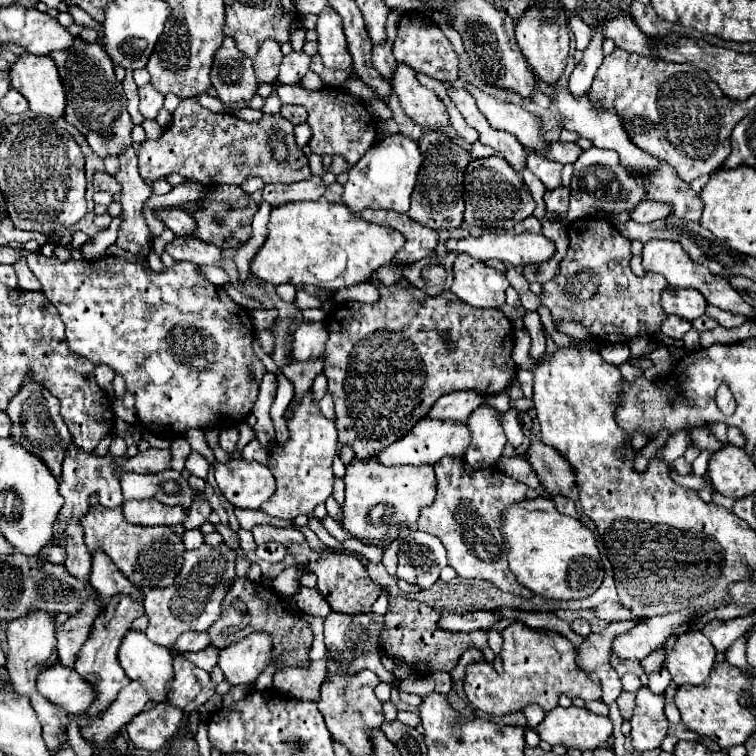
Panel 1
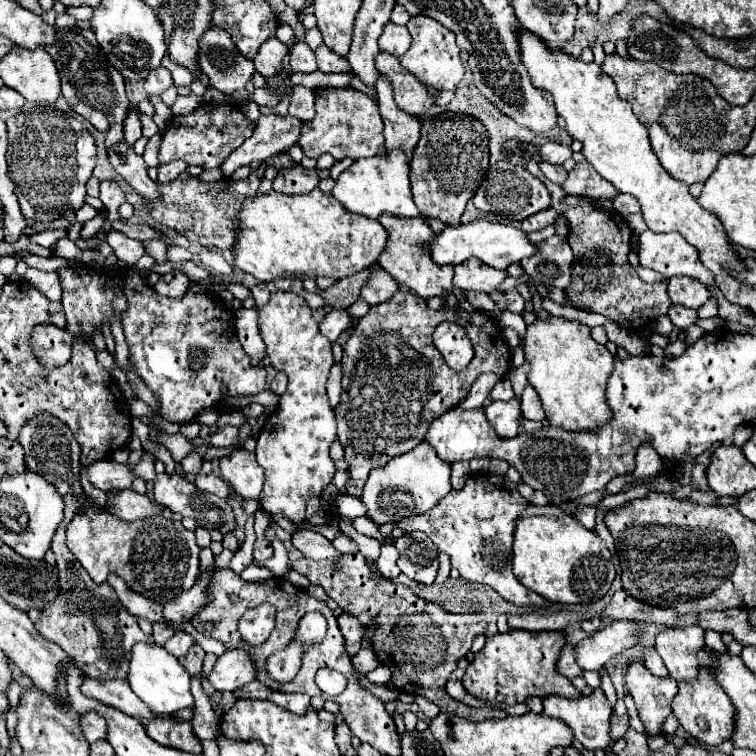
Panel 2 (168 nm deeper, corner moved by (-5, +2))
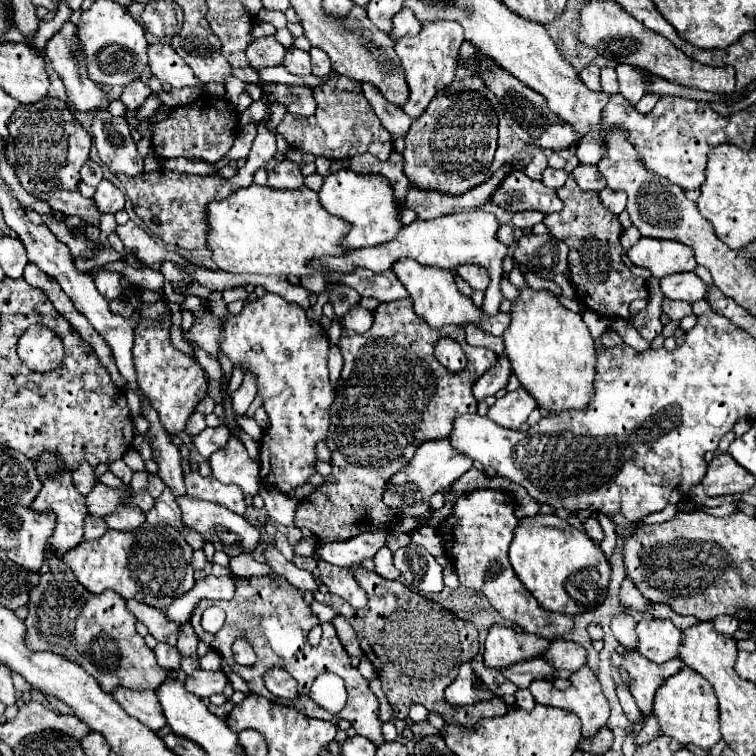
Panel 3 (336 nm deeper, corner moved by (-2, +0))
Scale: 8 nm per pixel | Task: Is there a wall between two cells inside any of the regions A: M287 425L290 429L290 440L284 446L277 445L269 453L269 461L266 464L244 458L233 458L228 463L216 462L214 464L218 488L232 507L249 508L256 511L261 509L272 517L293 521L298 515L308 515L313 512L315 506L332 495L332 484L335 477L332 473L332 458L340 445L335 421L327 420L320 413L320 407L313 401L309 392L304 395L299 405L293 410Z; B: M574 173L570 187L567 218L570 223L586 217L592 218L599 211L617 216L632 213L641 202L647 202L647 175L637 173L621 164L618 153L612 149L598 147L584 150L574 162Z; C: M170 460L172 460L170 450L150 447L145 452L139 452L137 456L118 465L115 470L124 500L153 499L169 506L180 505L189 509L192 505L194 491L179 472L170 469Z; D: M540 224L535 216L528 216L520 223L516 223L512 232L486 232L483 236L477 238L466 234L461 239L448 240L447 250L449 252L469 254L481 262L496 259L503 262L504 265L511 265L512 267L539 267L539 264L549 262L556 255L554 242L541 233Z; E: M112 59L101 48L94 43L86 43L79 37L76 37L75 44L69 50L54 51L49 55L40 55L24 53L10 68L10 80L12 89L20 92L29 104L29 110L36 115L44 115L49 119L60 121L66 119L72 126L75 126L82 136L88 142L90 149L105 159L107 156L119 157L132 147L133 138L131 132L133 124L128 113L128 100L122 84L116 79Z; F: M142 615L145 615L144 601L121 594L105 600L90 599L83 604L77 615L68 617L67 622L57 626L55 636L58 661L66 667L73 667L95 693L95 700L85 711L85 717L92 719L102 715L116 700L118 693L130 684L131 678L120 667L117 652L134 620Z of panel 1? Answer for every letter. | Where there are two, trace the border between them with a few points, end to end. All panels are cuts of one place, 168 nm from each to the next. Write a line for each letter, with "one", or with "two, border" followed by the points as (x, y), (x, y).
A: two, border (266, 463), (274, 479), (275, 491), (261, 509)
B: one
C: two, border (169, 469), (155, 473), (138, 473), (125, 469), (119, 475)
D: two, border (512, 232), (522, 233), (529, 231), (540, 233)
E: two, border (49, 54), (55, 63), (66, 93), (66, 106), (63, 117)
F: two, border (104, 600), (104, 606), (95, 617), (90, 631), (72, 664), (73, 666)

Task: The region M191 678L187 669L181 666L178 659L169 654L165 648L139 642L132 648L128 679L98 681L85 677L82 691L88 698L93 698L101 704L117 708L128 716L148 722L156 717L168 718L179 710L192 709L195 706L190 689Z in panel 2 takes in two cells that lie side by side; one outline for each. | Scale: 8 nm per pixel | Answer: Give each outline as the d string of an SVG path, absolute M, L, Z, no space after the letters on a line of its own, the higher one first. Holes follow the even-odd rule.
M139 642L133 646L128 682L133 692L145 702L146 706L151 709L151 712L156 717L168 718L172 714L179 712L179 710L183 710L184 708L192 709L195 706L195 700L190 689L191 678L192 676L189 675L184 666L181 666L178 659L169 654L162 646L150 645L144 642Z
M89 677L84 678L82 691L88 698L93 698L101 704L117 708L128 716L144 722L153 721L156 715L146 706L145 702L133 692L128 679L98 681Z

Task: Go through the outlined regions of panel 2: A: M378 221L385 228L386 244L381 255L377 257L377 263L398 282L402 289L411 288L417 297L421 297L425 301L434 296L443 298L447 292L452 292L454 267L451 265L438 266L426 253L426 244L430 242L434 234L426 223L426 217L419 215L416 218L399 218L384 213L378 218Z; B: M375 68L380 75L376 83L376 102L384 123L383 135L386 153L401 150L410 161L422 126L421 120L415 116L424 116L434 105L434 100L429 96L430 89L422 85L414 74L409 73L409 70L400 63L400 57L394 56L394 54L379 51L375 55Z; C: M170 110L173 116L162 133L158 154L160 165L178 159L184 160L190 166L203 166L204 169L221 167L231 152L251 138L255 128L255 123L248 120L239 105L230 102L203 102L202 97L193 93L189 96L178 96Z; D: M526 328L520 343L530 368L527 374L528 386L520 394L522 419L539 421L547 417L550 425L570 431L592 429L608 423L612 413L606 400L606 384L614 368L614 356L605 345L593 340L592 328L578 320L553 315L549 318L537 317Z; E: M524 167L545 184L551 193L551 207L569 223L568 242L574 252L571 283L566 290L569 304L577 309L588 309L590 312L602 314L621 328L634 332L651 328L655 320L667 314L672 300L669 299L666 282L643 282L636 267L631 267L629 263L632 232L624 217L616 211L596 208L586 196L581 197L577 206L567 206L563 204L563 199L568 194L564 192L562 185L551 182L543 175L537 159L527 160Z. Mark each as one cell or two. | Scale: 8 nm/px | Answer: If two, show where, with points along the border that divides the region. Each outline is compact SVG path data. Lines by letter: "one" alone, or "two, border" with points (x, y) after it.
A: one
B: two, border (380, 75), (389, 82), (393, 100), (403, 110), (414, 116)
C: two, border (203, 102), (188, 113), (173, 116)
D: two, border (528, 385), (536, 392), (546, 416)
E: one

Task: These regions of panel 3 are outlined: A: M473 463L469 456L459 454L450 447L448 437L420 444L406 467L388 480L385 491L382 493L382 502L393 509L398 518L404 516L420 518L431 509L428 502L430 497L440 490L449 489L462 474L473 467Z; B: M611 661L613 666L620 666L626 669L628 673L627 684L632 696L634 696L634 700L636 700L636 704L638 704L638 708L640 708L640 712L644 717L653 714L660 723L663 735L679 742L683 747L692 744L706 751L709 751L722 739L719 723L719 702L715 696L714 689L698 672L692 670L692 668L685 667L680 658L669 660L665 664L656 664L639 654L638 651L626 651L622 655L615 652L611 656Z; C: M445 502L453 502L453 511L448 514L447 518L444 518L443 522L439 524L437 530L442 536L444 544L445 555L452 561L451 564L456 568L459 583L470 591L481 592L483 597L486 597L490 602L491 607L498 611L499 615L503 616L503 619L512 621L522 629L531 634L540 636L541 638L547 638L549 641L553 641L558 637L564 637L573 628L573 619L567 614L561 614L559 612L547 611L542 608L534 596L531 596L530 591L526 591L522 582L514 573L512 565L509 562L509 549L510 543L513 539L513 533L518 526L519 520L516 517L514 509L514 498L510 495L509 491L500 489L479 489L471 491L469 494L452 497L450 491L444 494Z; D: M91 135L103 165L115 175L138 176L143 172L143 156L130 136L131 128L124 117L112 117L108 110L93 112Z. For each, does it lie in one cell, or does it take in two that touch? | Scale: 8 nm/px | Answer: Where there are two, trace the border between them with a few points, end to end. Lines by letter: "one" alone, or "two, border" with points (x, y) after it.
A: one
B: two, border (683, 666), (657, 689), (653, 697), (651, 713)
C: one
D: one

